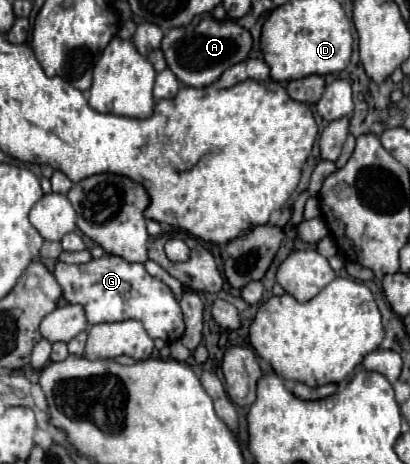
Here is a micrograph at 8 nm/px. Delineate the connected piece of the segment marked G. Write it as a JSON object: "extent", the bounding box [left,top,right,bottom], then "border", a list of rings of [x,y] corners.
{"extent":[54,254,184,342],"border":[[[104,254],[98,260],[90,260],[86,264],[64,264],[64,262],[56,262],[54,264],[54,278],[58,280],[58,284],[62,286],[62,296],[68,304],[80,304],[84,308],[88,326],[100,324],[100,322],[122,322],[122,320],[138,320],[142,322],[142,326],[146,328],[146,332],[152,338],[162,338],[166,342],[174,342],[184,334],[184,320],[182,320],[182,310],[180,304],[176,302],[174,294],[170,292],[170,288],[152,278],[146,270],[144,264],[132,264],[126,262],[120,256],[114,254]]]}

